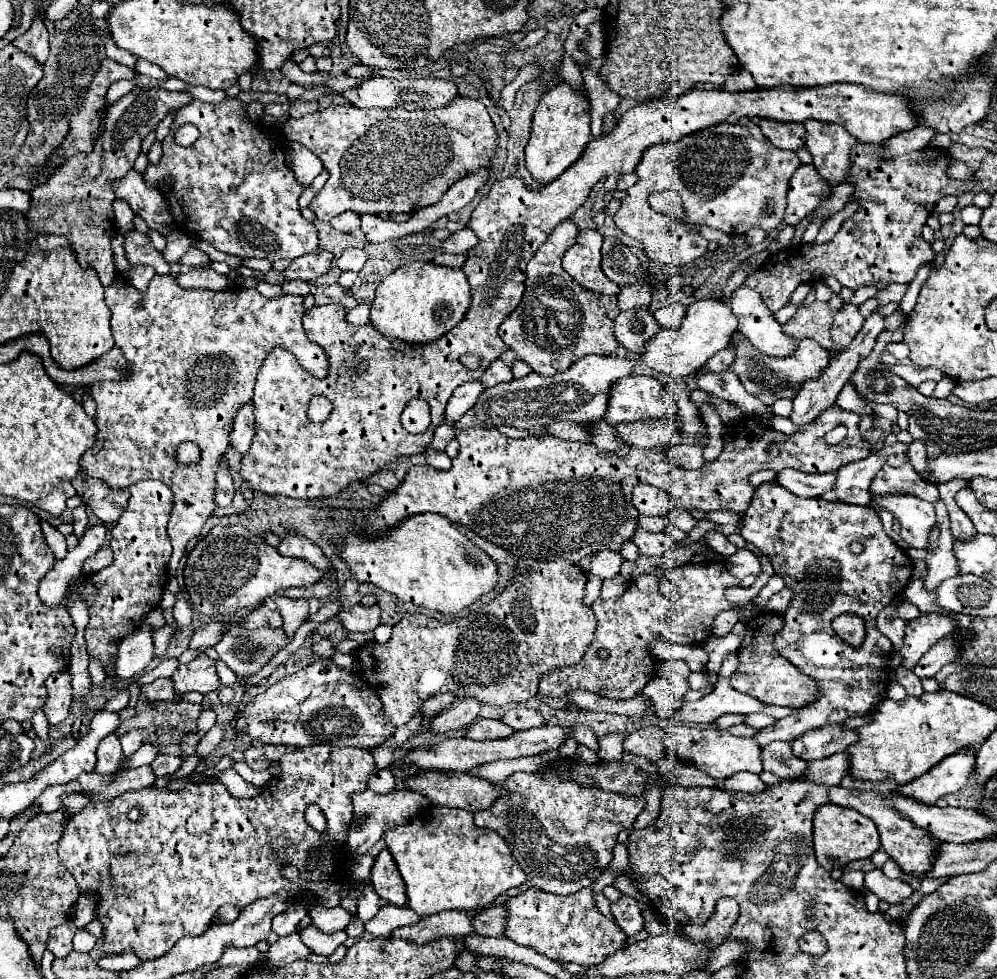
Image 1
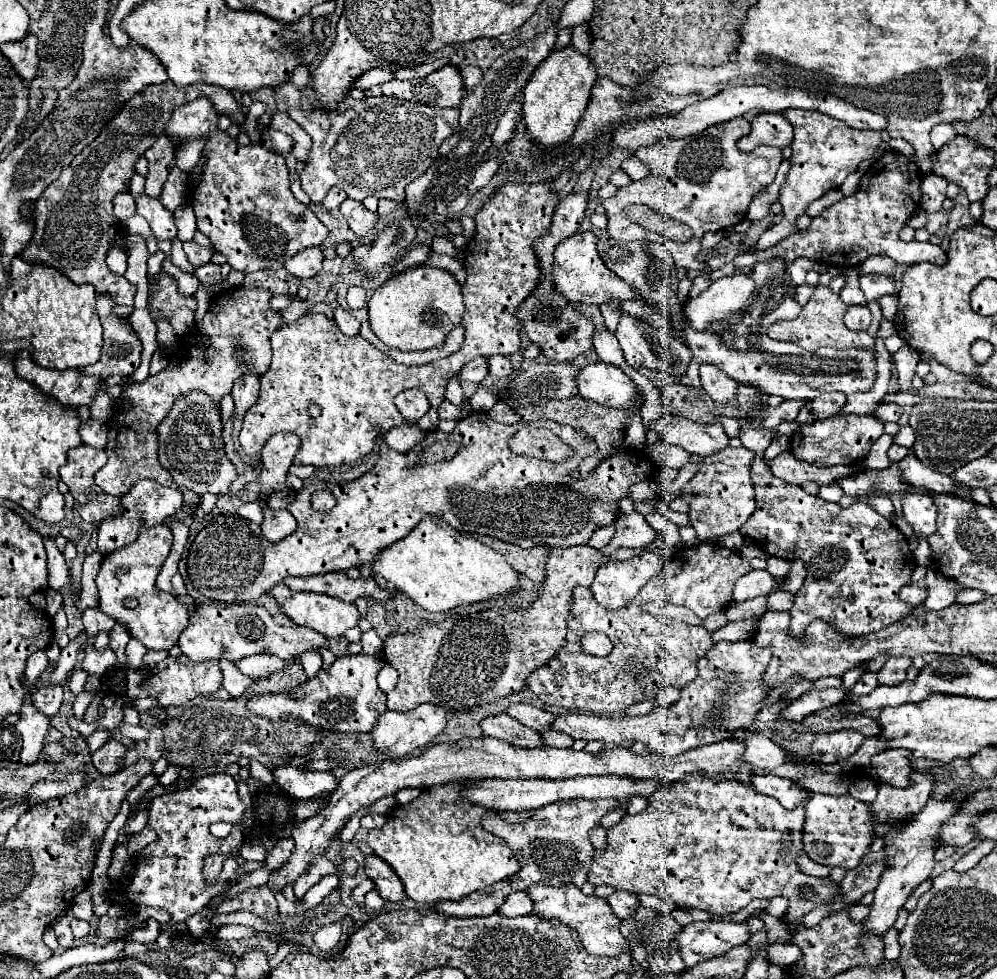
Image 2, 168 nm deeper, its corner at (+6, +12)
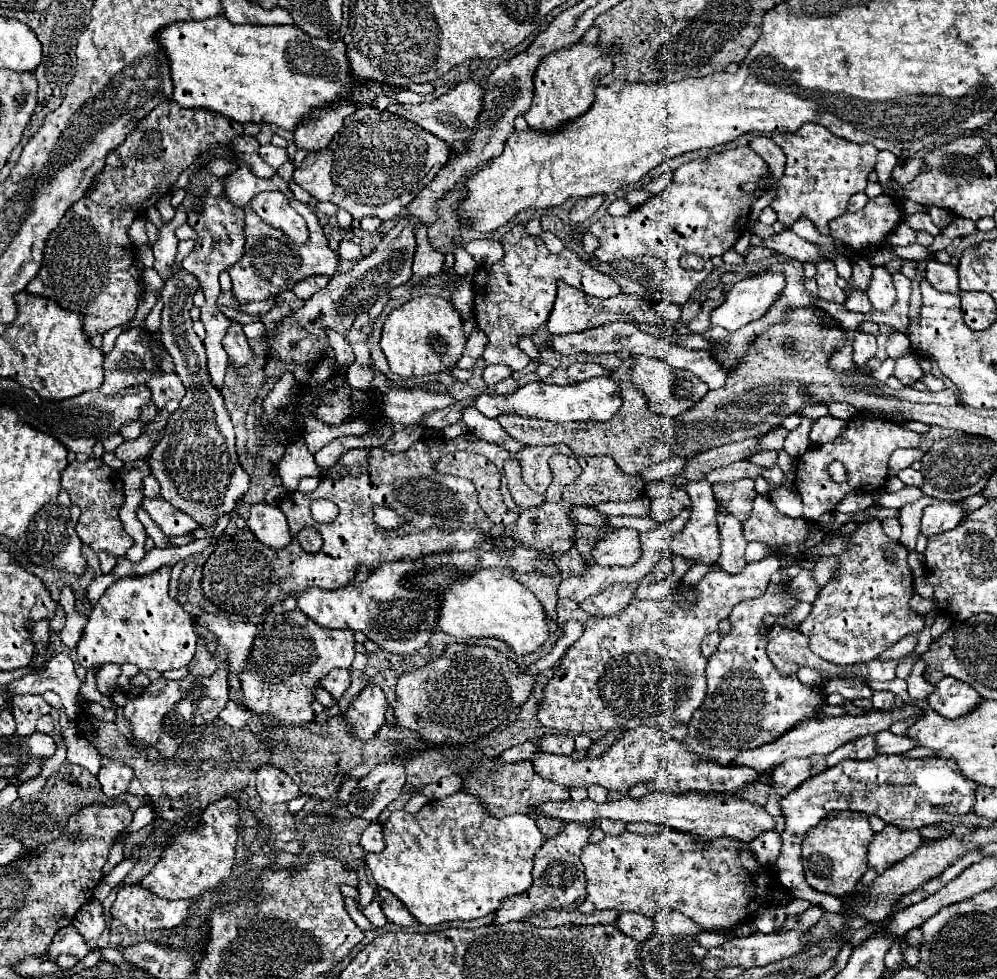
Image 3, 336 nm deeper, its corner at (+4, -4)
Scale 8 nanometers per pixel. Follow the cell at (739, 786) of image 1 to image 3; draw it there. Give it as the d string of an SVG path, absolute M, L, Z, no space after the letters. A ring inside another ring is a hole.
M875 756L871 760L843 760L837 766L827 768L825 772L807 778L799 788L795 788L795 792L789 792L787 796L781 798L781 810L785 816L785 832L781 834L783 836L781 858L775 864L779 872L779 880L783 880L783 884L787 884L791 892L795 892L795 898L821 904L827 912L844 912L841 899L830 894L821 894L807 884L803 876L801 860L799 860L803 836L813 826L817 826L821 818L825 818L833 810L857 810L865 814L875 814L883 822L895 824L897 828L923 828L935 822L949 822L961 814L967 814L975 804L975 790L977 790L977 784L973 780L967 780L959 772L955 772L955 764L951 764L951 760L939 760L939 758L909 760L903 756Z

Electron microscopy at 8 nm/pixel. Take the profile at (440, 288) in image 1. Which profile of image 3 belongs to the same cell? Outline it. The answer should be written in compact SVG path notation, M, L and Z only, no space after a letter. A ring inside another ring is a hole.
M423 294L401 304L387 316L379 344L387 356L391 372L409 378L453 368L463 354L465 342L467 338L463 334L463 324L455 308L441 296Z

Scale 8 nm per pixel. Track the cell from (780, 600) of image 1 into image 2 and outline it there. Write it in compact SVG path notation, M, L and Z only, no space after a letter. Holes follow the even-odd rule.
M795 560L795 562L793 562L793 568L791 568L791 572L789 572L789 576L787 576L785 582L781 584L781 590L787 590L787 592L793 592L793 594L795 594L795 592L801 588L805 576L807 576L805 562L803 562L803 560Z

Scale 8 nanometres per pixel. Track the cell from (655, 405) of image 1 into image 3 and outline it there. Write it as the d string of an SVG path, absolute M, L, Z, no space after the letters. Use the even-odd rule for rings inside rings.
M597 376L585 382L569 384L569 386L549 386L545 382L525 384L511 396L499 396L499 394L481 394L475 400L475 408L489 416L497 418L503 412L515 412L521 416L533 416L543 418L551 422L575 422L575 420L593 420L593 422L607 422L619 408L621 408L621 392L613 378Z

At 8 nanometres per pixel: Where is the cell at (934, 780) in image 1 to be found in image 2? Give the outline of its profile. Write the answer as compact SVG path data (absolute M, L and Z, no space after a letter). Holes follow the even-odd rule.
M917 772L913 776L913 786L909 788L893 788L889 784L879 786L879 794L871 804L873 820L901 820L901 816L913 816L925 806L933 788L933 778L929 774Z

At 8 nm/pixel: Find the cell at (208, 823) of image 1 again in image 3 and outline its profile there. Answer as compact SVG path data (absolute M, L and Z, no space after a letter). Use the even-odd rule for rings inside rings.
M225 796L209 804L199 816L189 816L189 826L175 832L173 842L165 846L153 870L143 878L141 886L159 898L179 900L179 898L197 898L229 878L237 854L237 836L239 836L239 806L233 798Z

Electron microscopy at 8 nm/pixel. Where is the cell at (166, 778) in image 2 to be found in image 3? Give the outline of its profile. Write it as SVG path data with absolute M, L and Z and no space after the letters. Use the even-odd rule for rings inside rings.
M143 804L143 806L139 806L139 808L135 810L135 814L133 814L133 822L131 822L123 832L135 832L135 830L145 828L147 824L153 822L153 816L155 816L155 810L151 804Z

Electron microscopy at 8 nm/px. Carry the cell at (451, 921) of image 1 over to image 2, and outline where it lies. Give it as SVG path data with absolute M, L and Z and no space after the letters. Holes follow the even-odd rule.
M561 800L539 810L533 810L533 818L521 824L509 826L499 816L485 816L485 828L493 834L499 834L507 844L513 848L515 856L521 858L521 870L511 878L505 878L485 890L473 892L459 902L439 902L437 910L447 916L491 916L497 908L505 902L505 896L527 890L531 884L547 884L547 886L561 886L561 884L575 884L583 888L587 882L587 872L591 868L595 848L589 840L589 830L601 822L601 818L617 806L617 800Z

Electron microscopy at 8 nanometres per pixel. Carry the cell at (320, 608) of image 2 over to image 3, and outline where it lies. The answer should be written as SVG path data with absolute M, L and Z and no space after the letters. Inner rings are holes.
M299 610L265 616L259 624L259 640L251 652L251 664L241 676L243 702L249 710L261 716L271 716L273 726L299 726L313 720L311 690L317 688L319 678L333 668L349 668L355 658L353 632L325 628L315 624ZM307 638L311 646L307 646Z

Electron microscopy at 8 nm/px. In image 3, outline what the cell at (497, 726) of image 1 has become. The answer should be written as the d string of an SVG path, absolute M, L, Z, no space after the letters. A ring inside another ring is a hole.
M639 726L629 730L623 738L619 738L601 758L597 760L573 760L571 756L559 756L549 752L535 752L531 756L533 770L547 780L553 780L559 786L589 786L601 784L607 790L623 790L637 782L651 784L651 790L657 792L705 792L705 794L737 794L747 784L757 780L755 770L747 766L721 766L713 760L699 758L693 752L685 752L681 742L665 736L661 730Z

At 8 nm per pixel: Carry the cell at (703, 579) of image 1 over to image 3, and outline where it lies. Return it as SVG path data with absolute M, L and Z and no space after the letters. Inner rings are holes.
M767 556L759 562L747 564L739 574L729 574L725 570L711 570L695 586L697 602L693 608L681 608L671 600L633 600L621 614L609 618L589 616L579 608L577 602L561 598L557 602L557 626L563 632L569 620L583 626L583 634L577 642L569 646L561 658L559 668L553 672L551 680L543 686L543 698L539 702L539 722L555 730L605 730L615 728L637 728L649 726L665 730L671 722L689 722L691 714L701 706L705 698L705 664L707 658L701 654L701 640L717 630L717 622L729 618L731 608L739 600L757 598L767 590L771 574L781 568L777 556Z

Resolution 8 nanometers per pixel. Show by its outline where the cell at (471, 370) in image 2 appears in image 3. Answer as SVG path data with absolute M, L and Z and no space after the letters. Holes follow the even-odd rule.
M499 364L499 366L487 366L487 368L483 370L483 382L485 382L489 388L493 388L499 380L503 380L503 378L507 378L507 376L511 376L511 368L507 368L507 366L503 366L503 364Z

